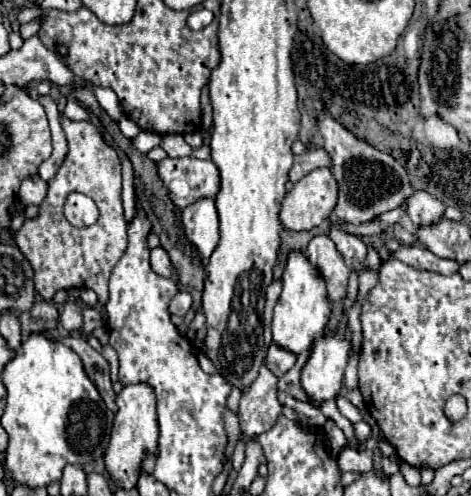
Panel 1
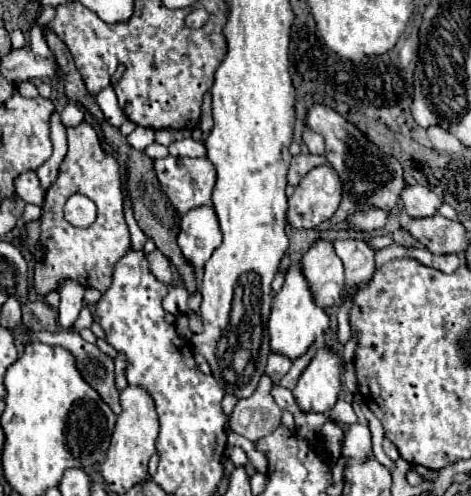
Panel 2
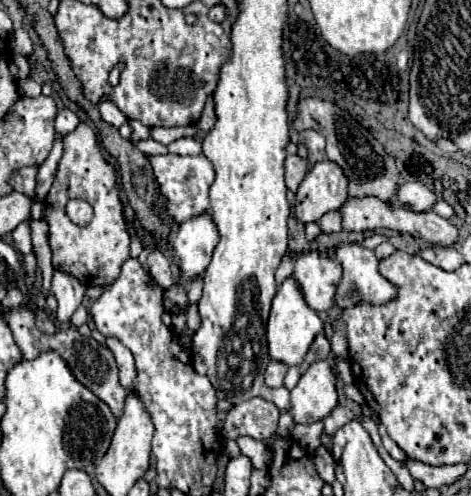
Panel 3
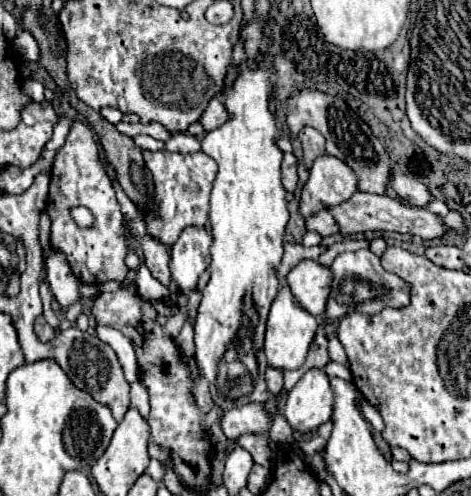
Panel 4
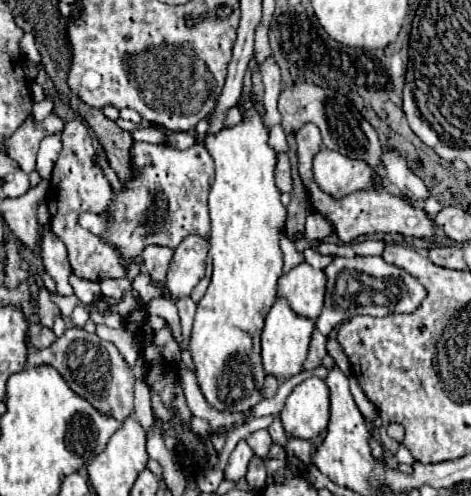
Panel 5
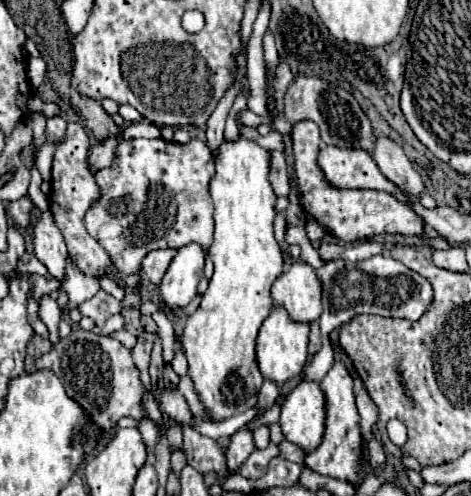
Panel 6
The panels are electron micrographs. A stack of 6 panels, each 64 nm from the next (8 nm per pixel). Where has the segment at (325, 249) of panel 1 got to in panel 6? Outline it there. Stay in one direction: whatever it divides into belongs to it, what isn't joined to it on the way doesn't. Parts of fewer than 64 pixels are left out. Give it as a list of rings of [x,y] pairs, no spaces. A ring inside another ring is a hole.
[[[294,260],[272,286],[274,304],[288,310],[296,322],[314,322],[322,314],[322,284],[316,270]]]

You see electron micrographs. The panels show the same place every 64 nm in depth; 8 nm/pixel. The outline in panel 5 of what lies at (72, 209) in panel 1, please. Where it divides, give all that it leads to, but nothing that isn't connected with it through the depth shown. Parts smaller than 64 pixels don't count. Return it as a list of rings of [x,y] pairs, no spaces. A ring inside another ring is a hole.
[[[134,142],[130,154],[136,178],[132,178],[120,194],[114,194],[114,220],[106,222],[102,216],[82,212],[78,224],[96,236],[104,236],[120,250],[124,260],[138,258],[148,244],[176,248],[180,240],[192,232],[208,238],[208,192],[212,186],[214,164],[212,156],[204,152],[204,146],[196,144],[188,150],[174,150],[166,144],[154,146]]]

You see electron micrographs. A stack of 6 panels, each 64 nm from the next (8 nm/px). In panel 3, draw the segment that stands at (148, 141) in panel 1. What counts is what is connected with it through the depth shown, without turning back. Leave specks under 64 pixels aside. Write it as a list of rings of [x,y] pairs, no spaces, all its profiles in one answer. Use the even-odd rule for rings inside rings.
[[[128,120],[128,124],[132,126],[132,136],[130,136],[132,144],[138,144],[140,140],[150,140],[150,130],[144,124],[140,124],[138,120]]]

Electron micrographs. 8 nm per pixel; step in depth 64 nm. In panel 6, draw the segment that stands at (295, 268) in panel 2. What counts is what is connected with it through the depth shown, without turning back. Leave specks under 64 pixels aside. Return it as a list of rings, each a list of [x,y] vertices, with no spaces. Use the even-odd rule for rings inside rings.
[[[274,306],[270,316],[264,320],[260,334],[258,334],[258,344],[256,344],[256,358],[260,372],[264,378],[276,382],[278,386],[284,384],[286,380],[298,376],[306,364],[308,356],[308,334],[310,334],[310,324],[304,322],[294,322],[288,312],[282,306]]]

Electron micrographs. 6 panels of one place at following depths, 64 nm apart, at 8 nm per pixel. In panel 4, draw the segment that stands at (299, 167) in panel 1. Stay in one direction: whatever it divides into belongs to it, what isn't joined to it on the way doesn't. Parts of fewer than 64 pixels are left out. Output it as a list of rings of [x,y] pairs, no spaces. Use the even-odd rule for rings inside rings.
[[[284,154],[282,184],[284,184],[286,192],[294,192],[298,186],[298,170],[296,170],[296,156],[294,154]]]

